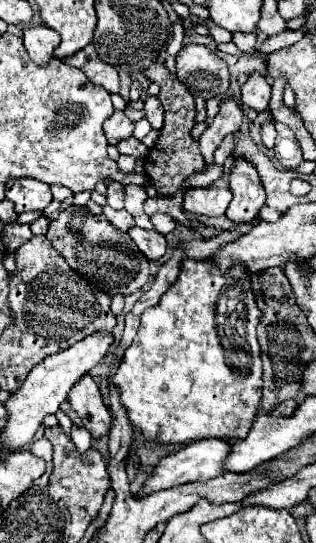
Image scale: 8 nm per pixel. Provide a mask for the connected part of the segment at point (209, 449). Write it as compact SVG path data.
M195 441L195 443L189 443L187 447L181 447L179 451L163 457L151 477L145 481L145 485L135 493L135 497L147 497L155 491L161 491L161 489L171 489L171 487L177 487L177 485L185 485L185 483L193 483L193 481L207 481L207 479L213 479L213 477L219 477L223 475L223 459L227 457L229 453L229 447L231 447L231 441Z

